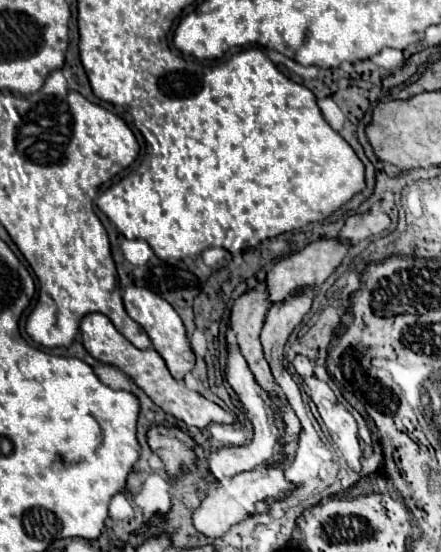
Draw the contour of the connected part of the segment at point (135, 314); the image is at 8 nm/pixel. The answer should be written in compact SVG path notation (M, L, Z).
M129 286L123 292L123 304L127 314L143 326L143 330L147 332L147 336L151 338L155 350L163 356L171 376L175 376L175 380L183 380L183 376L187 372L193 370L195 366L195 354L191 352L189 344L187 344L187 334L185 334L185 326L179 318L179 314L173 310L173 306L163 300L161 296L157 296L155 292L147 290L147 288L137 288L137 286Z

